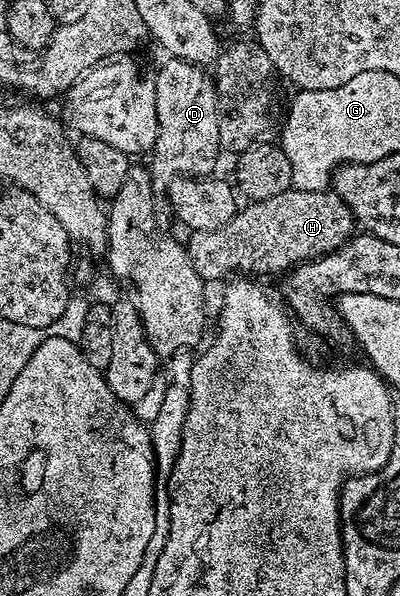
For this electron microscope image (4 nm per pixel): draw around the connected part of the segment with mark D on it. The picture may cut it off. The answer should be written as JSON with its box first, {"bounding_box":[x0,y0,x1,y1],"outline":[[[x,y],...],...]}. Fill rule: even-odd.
{"bounding_box":[149,58,221,177],"outline":[[[168,58],[166,60],[168,63],[164,65],[160,71],[156,70],[154,72],[155,76],[155,88],[157,89],[157,125],[159,126],[159,132],[157,133],[157,141],[155,142],[154,147],[151,148],[149,152],[149,160],[151,159],[151,163],[149,162],[149,170],[152,176],[159,177],[159,175],[165,175],[164,177],[172,177],[172,176],[194,176],[194,177],[204,177],[210,176],[212,172],[216,169],[215,162],[218,161],[219,157],[221,157],[221,150],[218,141],[218,125],[221,122],[221,106],[220,106],[220,98],[216,94],[216,80],[212,78],[210,75],[207,76],[207,71],[204,70],[202,66],[188,63],[187,61],[179,58]]]}

